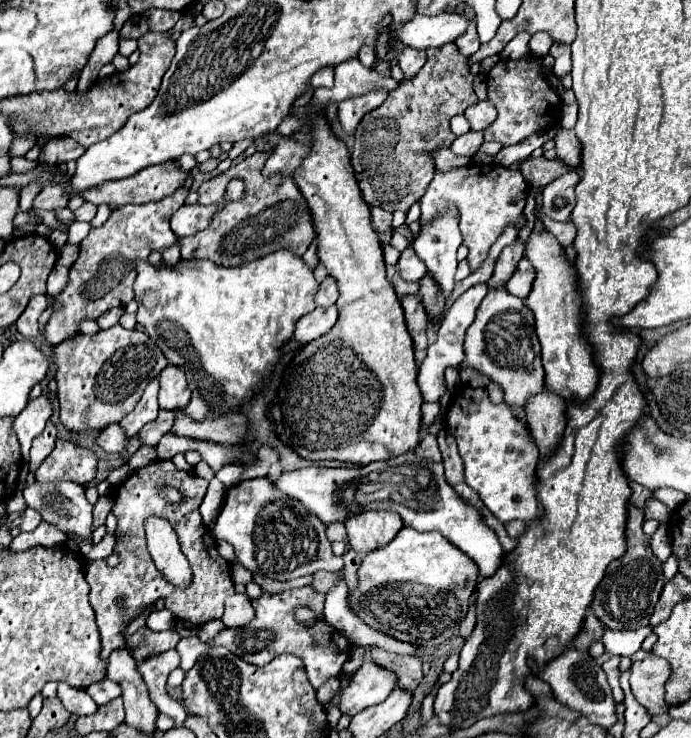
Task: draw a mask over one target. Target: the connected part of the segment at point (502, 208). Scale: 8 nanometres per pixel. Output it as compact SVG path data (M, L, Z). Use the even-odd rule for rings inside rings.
M498 163L488 165L468 165L460 169L452 169L448 173L436 171L436 177L432 185L426 189L422 201L420 201L420 227L432 223L446 207L458 209L458 225L464 237L464 245L470 249L468 263L472 271L476 271L488 257L490 247L494 241L504 233L506 227L514 225L516 229L522 229L526 225L526 199L528 199L530 183L518 173L518 169L508 169Z

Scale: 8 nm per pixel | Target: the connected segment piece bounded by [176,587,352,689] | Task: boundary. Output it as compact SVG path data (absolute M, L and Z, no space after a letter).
M310 587L286 589L286 591L280 591L280 593L262 591L262 595L252 601L256 615L248 625L236 627L236 629L234 627L224 627L210 641L200 641L196 635L188 637L188 639L180 639L180 643L176 645L176 651L182 657L180 667L190 669L194 665L196 657L200 657L200 653L206 653L210 647L216 647L216 645L222 645L222 647L230 649L240 659L244 659L252 665L258 665L258 667L270 663L276 657L276 653L292 653L292 655L298 655L304 661L308 679L310 679L312 687L318 689L330 677L340 675L342 665L346 663L346 659L350 657L350 651L352 651L352 645L344 637L344 633L340 633L334 625L326 623L322 617L318 617L316 625L310 625L310 627L304 627L304 625L296 623L296 619L294 619L296 607L308 607L316 615L322 615L324 599L326 599L324 593L318 593L316 589L310 589Z

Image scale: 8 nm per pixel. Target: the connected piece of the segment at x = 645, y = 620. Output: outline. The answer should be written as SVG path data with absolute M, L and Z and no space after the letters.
M630 505L628 513L628 525L626 525L626 541L628 541L628 551L624 557L612 561L606 569L606 577L600 581L598 589L594 591L594 601L592 601L592 611L594 615L608 627L608 629L618 629L618 631L632 631L646 627L650 623L652 609L660 597L660 591L666 583L666 577L662 573L662 563L654 555L650 537L642 531L642 511Z

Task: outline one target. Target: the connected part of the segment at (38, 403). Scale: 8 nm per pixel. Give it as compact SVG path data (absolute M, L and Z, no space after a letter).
M42 395L42 397L36 397L36 399L28 399L26 407L18 415L12 417L12 427L14 427L16 435L18 435L24 459L26 459L28 451L30 451L32 439L38 433L42 433L46 421L50 419L50 413L52 413L50 397Z

